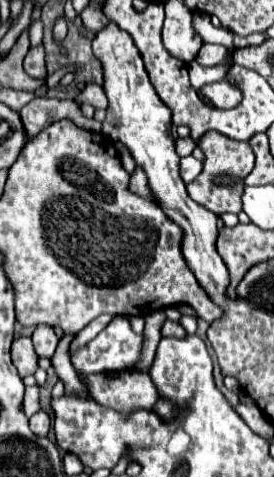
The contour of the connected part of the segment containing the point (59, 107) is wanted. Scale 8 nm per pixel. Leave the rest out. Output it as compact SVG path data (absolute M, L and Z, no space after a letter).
M36 97L34 101L30 101L22 111L20 111L24 129L26 129L26 137L32 139L36 137L44 127L48 127L50 123L68 117L72 121L76 121L78 127L100 133L102 123L94 118L86 118L82 115L80 107L74 101L62 101L62 99L48 99L48 97Z

